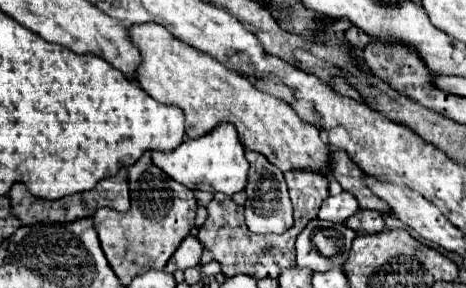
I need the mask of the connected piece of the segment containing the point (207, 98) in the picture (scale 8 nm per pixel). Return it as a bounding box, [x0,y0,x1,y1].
[131,23,331,175]

